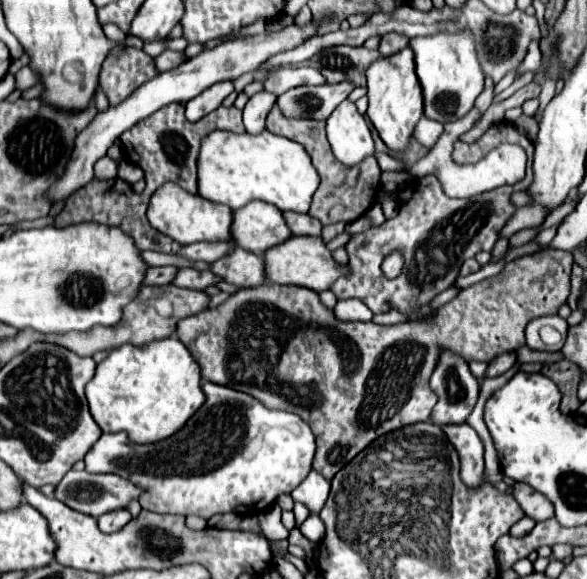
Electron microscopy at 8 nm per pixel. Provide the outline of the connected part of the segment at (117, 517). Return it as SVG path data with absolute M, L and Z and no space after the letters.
M120 508L120 510L112 510L112 512L106 512L98 518L98 526L102 532L110 534L110 532L118 532L122 526L126 526L126 522L130 522L130 512Z

